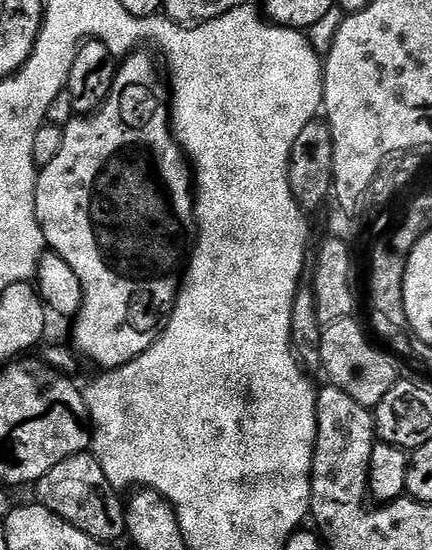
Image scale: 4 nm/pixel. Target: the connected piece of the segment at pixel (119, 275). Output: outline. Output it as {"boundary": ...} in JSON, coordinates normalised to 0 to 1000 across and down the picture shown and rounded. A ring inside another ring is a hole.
{"boundary":[[[313,93],[289,105],[273,118],[273,135],[264,138],[264,149],[259,151],[259,165],[250,173],[250,180],[231,193],[231,196],[206,209],[181,209],[174,211],[169,220],[160,220],[144,236],[148,245],[148,262],[141,264],[139,275],[130,282],[130,289],[120,289],[120,296],[111,296],[111,304],[102,304],[93,309],[88,318],[88,331],[83,333],[83,391],[88,393],[88,404],[97,415],[97,425],[106,436],[109,447],[123,458],[139,464],[139,471],[148,471],[148,478],[157,478],[157,485],[167,485],[167,493],[176,493],[176,500],[185,507],[185,522],[190,524],[190,556],[181,567],[181,575],[169,578],[167,591],[171,591],[171,627],[169,633],[176,636],[178,647],[183,651],[201,649],[208,656],[220,656],[229,664],[229,673],[252,675],[257,671],[275,671],[280,664],[294,664],[306,653],[315,653],[333,638],[343,638],[343,631],[352,631],[352,624],[370,611],[375,600],[394,575],[396,565],[403,562],[403,545],[412,540],[412,527],[421,522],[421,507],[426,502],[426,491],[435,480],[435,462],[442,458],[444,447],[454,438],[454,418],[458,413],[458,402],[449,396],[449,318],[444,313],[444,302],[433,287],[431,276],[412,264],[412,255],[403,249],[403,229],[394,224],[394,164],[389,160],[387,149],[366,135],[368,113],[361,109],[359,98],[354,95],[338,96],[347,93]]]}

